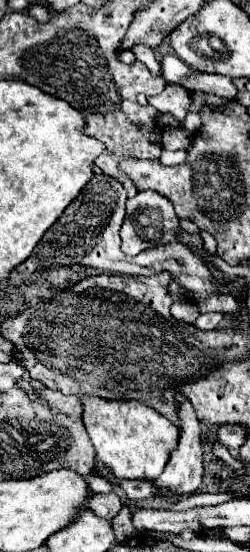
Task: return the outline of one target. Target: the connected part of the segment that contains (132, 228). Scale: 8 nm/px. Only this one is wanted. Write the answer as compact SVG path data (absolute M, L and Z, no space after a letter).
M138 192L134 198L128 198L126 202L126 218L120 230L122 236L122 250L126 256L138 256L140 252L176 242L176 232L180 230L178 226L178 216L168 202L168 198L160 196L158 192Z

